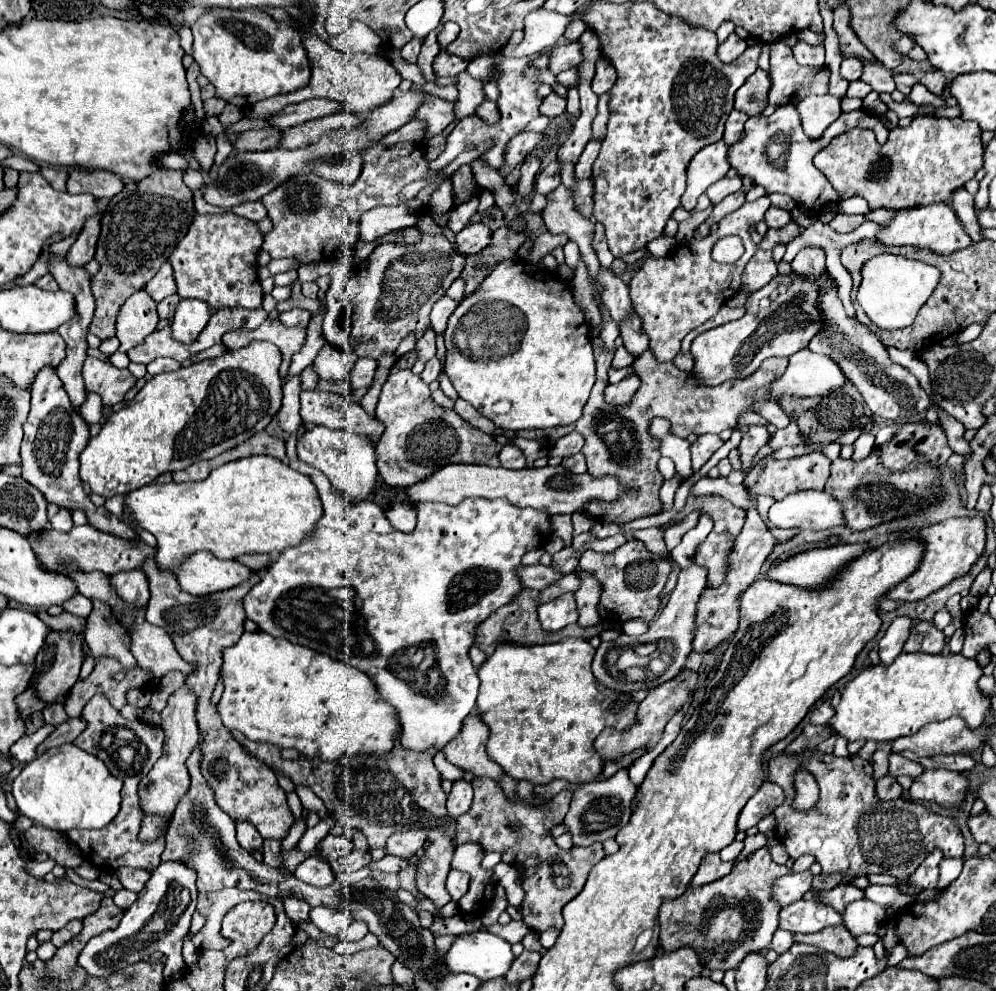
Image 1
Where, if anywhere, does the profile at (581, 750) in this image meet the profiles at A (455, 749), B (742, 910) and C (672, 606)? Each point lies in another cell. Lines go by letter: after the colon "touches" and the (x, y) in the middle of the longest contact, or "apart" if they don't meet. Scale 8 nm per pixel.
A: touches (485, 743)
B: apart
C: touches (600, 682)

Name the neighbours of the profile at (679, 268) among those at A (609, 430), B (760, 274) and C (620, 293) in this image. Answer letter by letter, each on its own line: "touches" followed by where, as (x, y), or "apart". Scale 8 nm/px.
A: touches (656, 358)
B: touches (744, 267)
C: touches (630, 299)

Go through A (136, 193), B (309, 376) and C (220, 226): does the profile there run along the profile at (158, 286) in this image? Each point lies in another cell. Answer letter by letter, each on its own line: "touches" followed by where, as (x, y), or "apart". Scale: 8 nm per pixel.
A: touches (154, 274)
B: apart
C: touches (173, 275)

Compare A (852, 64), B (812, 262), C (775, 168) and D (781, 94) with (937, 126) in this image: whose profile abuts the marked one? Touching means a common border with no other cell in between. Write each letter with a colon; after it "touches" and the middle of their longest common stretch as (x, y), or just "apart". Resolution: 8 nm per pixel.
A: apart
B: apart
C: touches (824, 174)
D: apart

